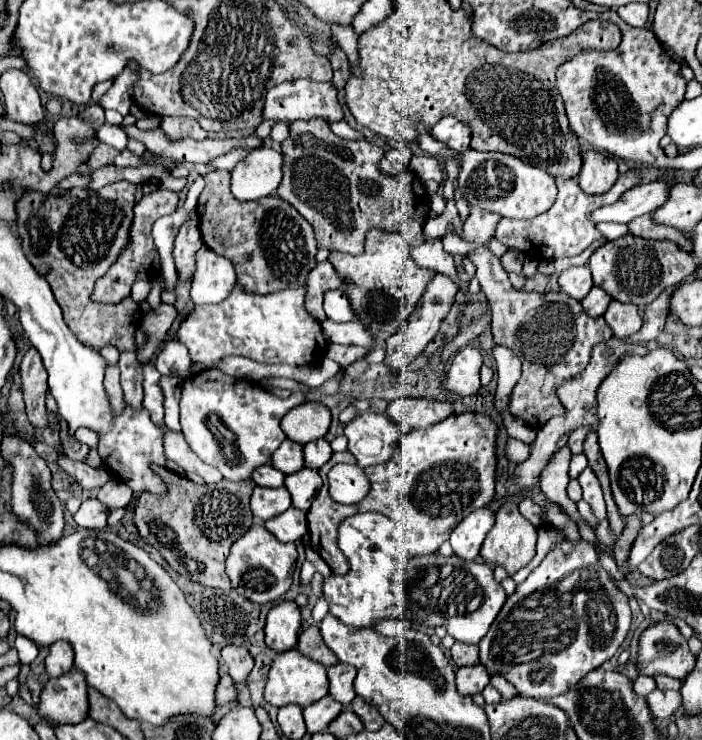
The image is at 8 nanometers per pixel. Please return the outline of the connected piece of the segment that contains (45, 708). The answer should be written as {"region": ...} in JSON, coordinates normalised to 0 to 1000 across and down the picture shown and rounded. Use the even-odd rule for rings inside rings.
{"region":[[[114,905],[71,916],[57,938],[54,965],[80,978],[111,978],[125,968],[125,922]]]}

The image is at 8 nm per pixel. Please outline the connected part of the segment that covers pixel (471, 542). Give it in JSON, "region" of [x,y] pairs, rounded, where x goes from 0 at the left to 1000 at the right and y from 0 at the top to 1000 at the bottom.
{"region":[[[681,686],[672,695],[667,695],[641,724],[641,735],[650,751],[661,757],[675,757],[681,751],[681,743],[695,722],[695,716],[704,711],[704,695],[698,686]]]}

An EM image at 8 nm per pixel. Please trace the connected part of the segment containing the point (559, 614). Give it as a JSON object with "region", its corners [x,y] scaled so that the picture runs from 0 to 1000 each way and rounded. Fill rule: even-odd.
{"region":[[[801,714],[792,716],[801,722],[801,730],[781,746],[775,759],[735,795],[735,800],[724,805],[695,857],[684,865],[684,897],[692,900],[698,911],[718,914],[724,922],[729,922],[741,941],[764,946],[803,938],[812,924],[821,924],[840,905],[858,900],[880,881],[897,851],[895,808],[880,800],[869,776],[855,765],[846,735],[829,724],[818,732]]]}

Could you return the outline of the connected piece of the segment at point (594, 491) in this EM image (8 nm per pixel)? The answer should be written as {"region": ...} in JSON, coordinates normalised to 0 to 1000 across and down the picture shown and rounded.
{"region":[[[835,632],[823,643],[823,651],[826,651],[829,665],[832,665],[832,676],[840,681],[846,697],[852,703],[860,703],[863,700],[863,684],[860,684],[860,673],[858,673],[858,659],[855,659],[846,638],[840,632]]]}

